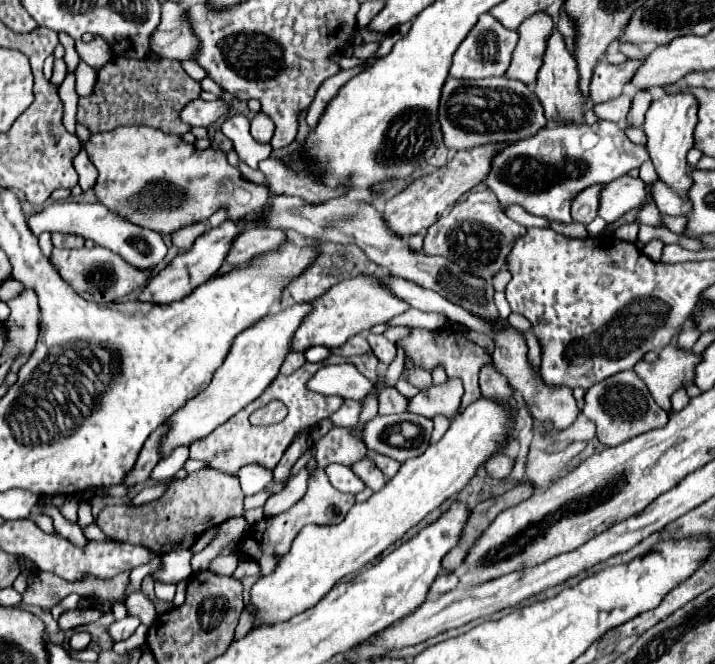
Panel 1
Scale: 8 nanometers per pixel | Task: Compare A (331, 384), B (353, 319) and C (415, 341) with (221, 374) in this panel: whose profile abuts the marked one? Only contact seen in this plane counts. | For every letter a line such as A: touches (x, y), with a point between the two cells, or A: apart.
A: apart
B: touches (300, 324)
C: apart

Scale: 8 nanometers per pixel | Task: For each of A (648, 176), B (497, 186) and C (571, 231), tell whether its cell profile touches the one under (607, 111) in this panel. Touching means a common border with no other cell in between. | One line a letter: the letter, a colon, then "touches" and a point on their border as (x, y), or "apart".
A: apart
B: touches (611, 122)
C: apart

